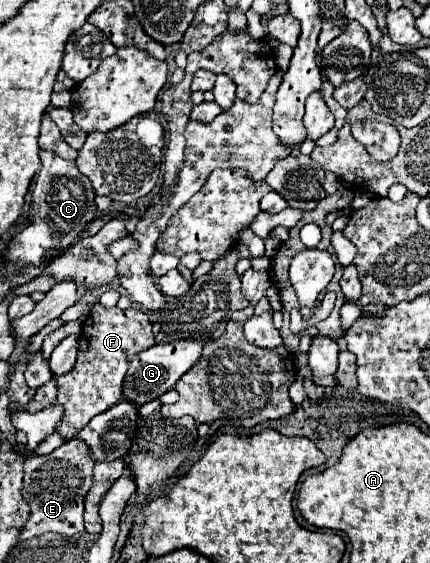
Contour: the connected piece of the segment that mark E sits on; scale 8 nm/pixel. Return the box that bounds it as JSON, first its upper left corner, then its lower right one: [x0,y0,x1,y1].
[19,438,95,542]

